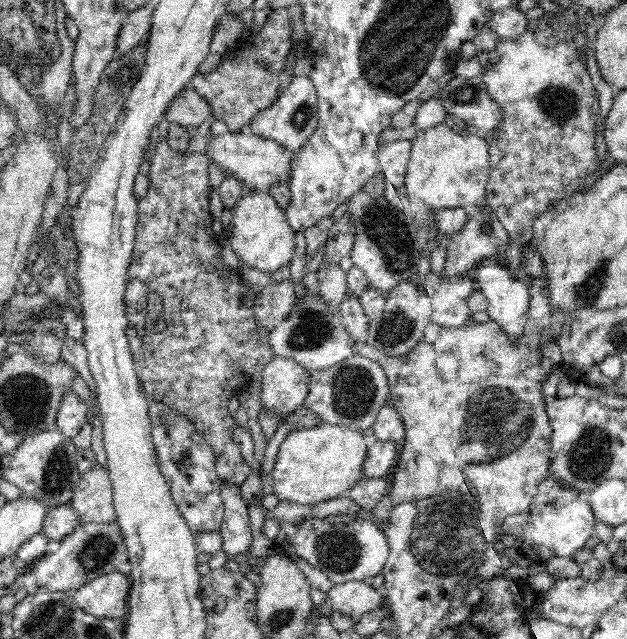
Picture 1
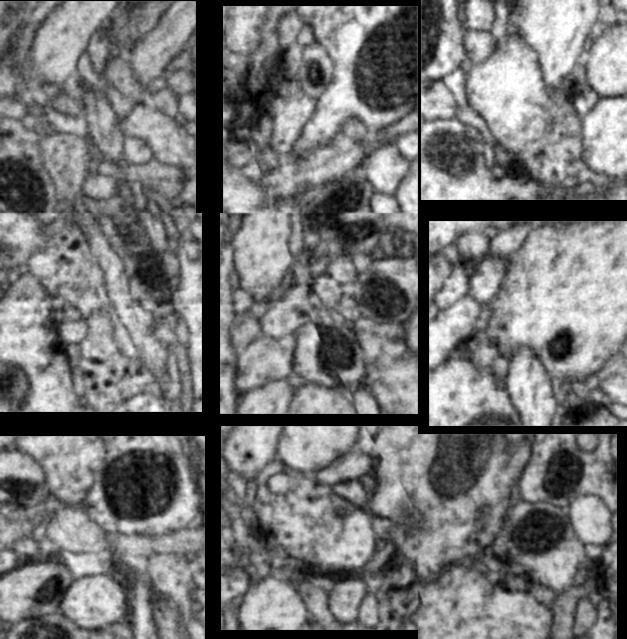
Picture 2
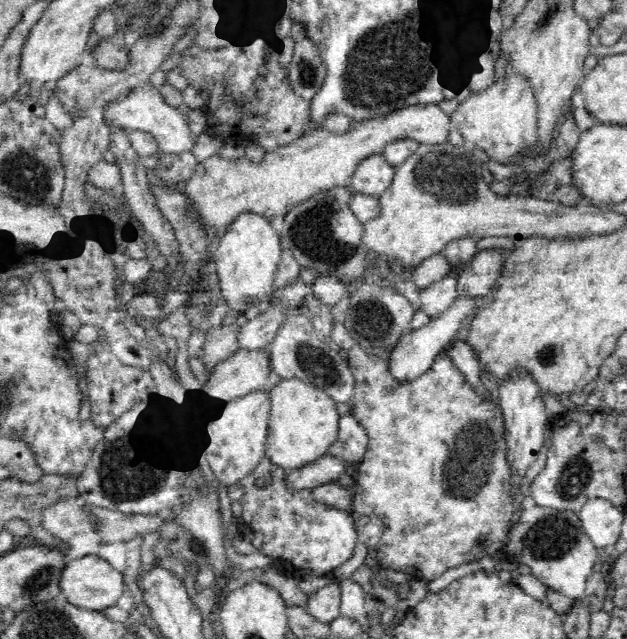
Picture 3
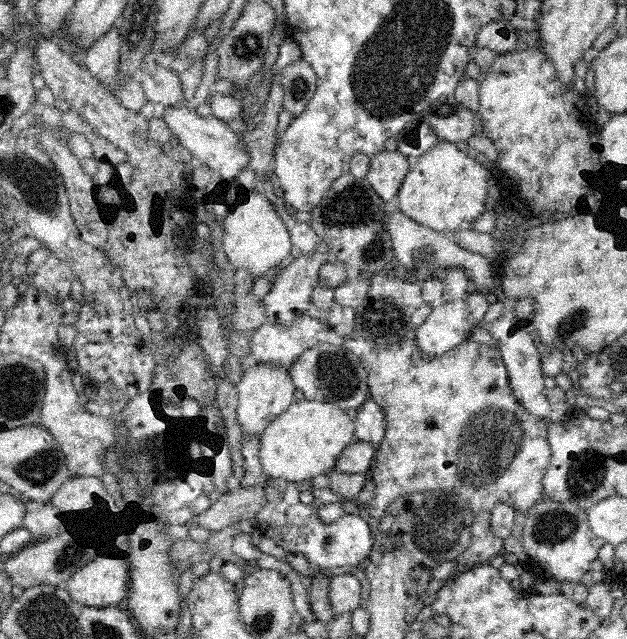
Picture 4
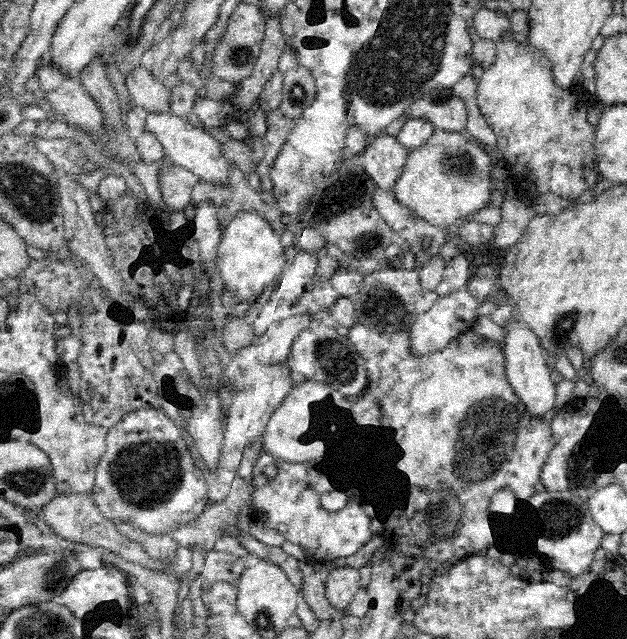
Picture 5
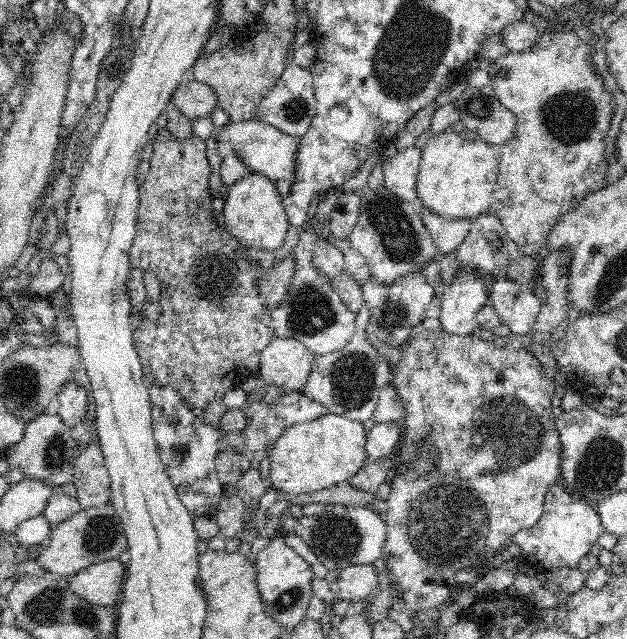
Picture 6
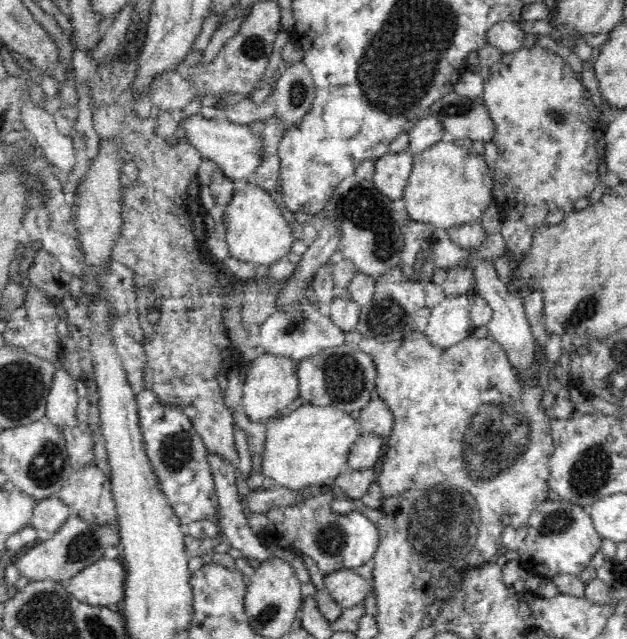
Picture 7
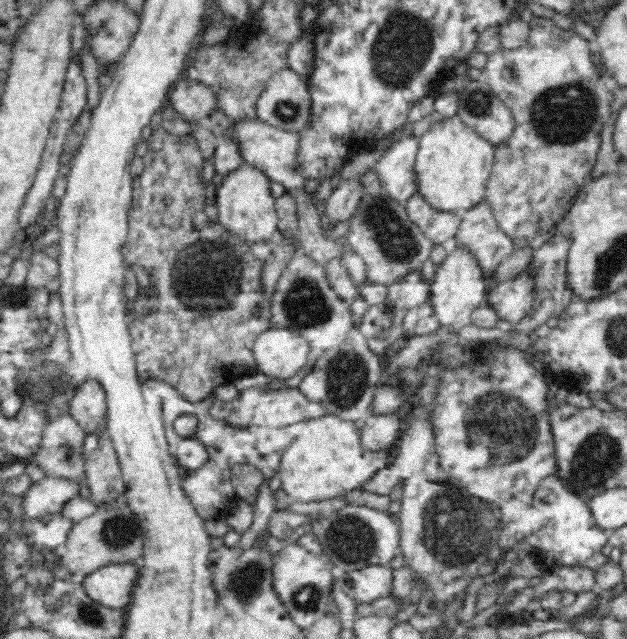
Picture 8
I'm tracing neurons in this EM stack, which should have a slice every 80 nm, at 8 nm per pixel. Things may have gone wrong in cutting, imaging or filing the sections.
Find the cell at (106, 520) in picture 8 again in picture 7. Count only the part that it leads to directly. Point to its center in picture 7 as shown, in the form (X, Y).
(78, 543)

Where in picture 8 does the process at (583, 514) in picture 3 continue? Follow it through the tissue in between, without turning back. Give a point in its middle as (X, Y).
(618, 507)

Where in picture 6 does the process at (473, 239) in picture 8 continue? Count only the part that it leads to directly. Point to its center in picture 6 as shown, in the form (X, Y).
(488, 247)

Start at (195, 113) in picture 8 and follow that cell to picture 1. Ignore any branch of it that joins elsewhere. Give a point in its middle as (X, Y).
(190, 109)

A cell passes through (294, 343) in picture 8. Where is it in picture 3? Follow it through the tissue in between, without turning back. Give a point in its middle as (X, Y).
(235, 439)

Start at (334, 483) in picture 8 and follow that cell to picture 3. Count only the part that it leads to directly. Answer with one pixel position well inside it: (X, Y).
(304, 425)

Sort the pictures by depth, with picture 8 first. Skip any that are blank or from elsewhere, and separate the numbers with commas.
8, 6, 1, 7, 4, 5, 2, 3

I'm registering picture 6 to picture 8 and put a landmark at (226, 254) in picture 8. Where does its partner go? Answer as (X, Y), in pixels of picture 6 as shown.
(236, 257)

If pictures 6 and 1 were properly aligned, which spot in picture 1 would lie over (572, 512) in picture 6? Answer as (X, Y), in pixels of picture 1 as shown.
(567, 499)

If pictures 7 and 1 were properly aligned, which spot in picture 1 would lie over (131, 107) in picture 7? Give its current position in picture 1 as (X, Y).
(136, 120)

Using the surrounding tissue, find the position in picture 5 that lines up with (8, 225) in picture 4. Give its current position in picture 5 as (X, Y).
(4, 237)

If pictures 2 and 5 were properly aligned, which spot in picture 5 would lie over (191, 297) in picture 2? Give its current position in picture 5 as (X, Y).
(191, 314)

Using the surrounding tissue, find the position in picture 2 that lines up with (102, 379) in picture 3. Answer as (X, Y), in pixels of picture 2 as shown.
(98, 374)

